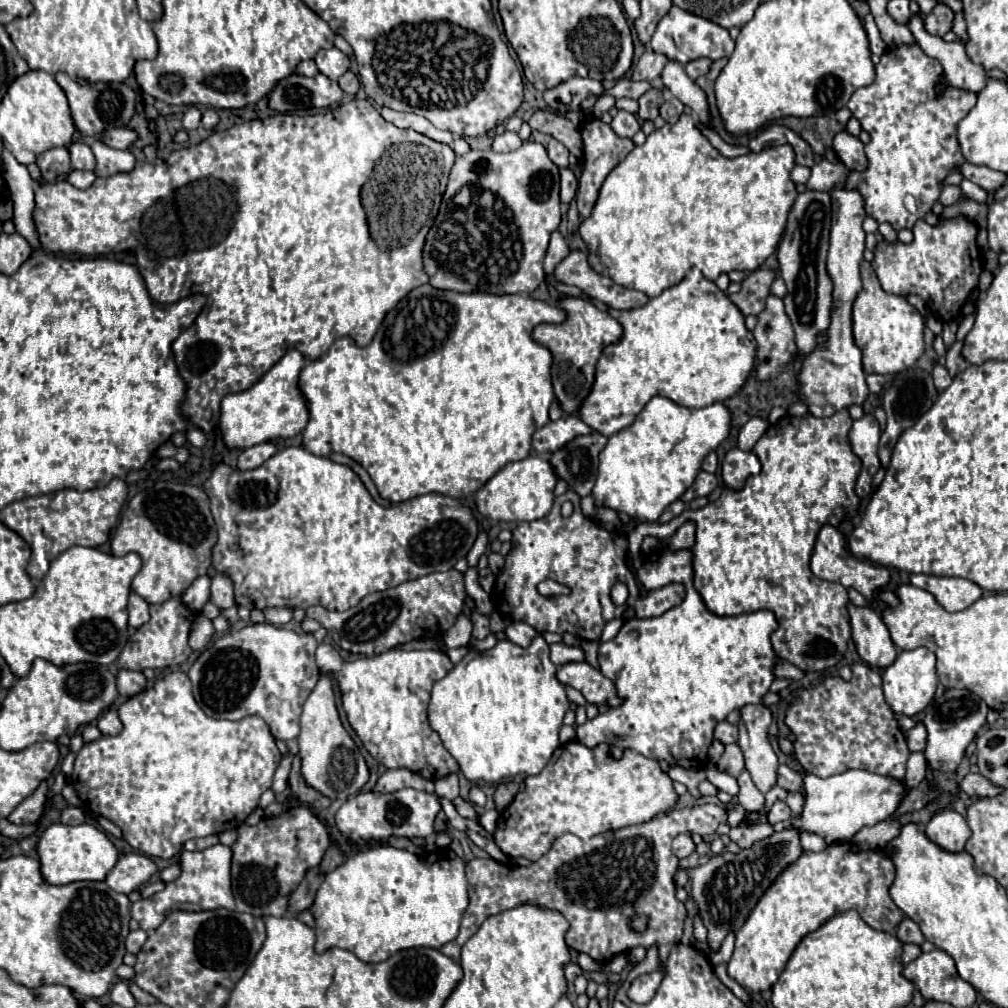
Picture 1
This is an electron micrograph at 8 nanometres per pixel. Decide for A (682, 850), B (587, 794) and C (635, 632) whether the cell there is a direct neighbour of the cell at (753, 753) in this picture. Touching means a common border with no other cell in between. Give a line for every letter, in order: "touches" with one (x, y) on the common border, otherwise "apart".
A: apart
B: apart
C: touches (749, 704)

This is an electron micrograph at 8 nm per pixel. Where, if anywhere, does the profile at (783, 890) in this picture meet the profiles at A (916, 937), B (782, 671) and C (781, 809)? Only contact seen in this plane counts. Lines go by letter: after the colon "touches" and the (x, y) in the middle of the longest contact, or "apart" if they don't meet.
A: touches (898, 924)
B: apart
C: apart

